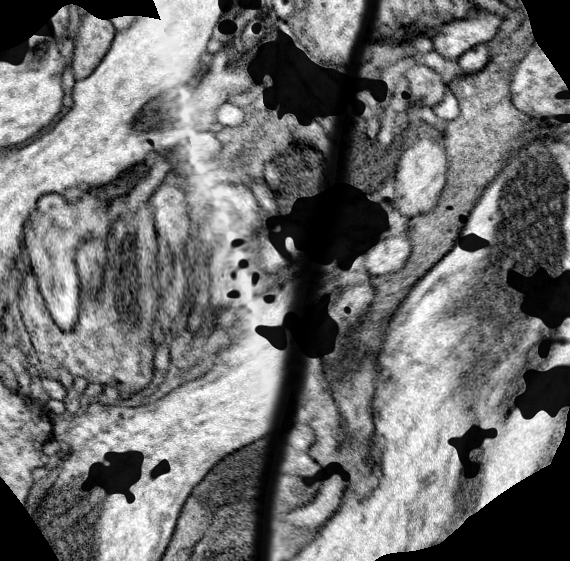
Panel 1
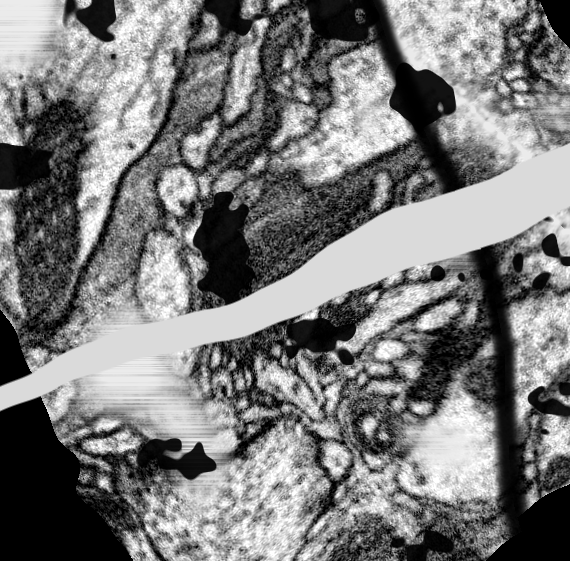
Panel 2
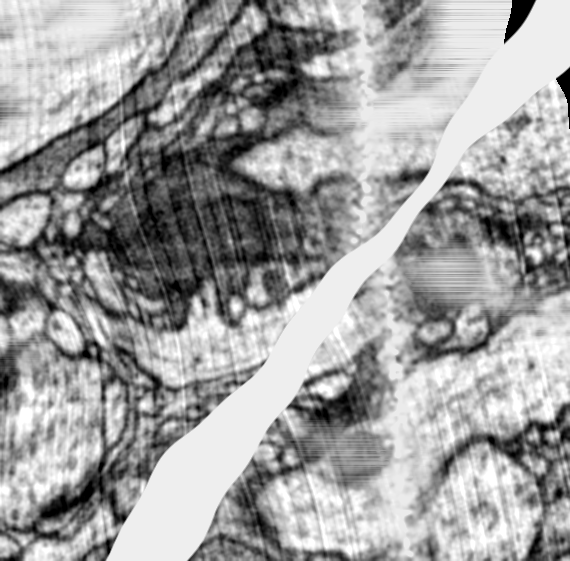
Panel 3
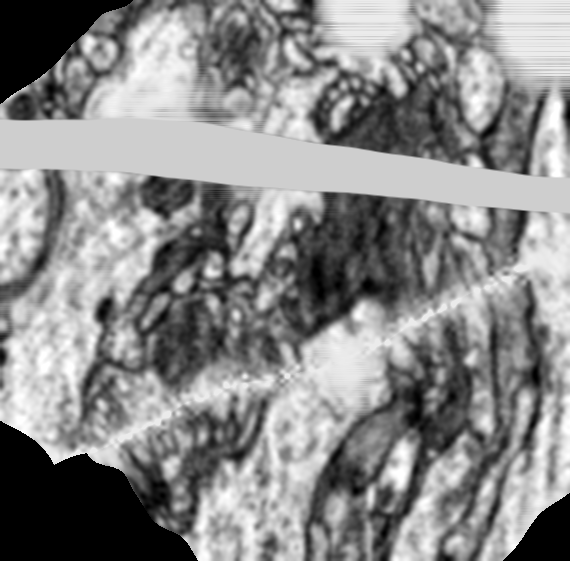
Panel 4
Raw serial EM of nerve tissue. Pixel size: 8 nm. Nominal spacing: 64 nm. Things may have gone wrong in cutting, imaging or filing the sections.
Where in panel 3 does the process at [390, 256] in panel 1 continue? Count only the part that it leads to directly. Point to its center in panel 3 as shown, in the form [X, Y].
[84, 172]

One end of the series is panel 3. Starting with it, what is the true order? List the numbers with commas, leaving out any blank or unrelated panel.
3, 4, 2, 1

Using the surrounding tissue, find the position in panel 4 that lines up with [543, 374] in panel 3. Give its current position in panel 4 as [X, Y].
[35, 368]

